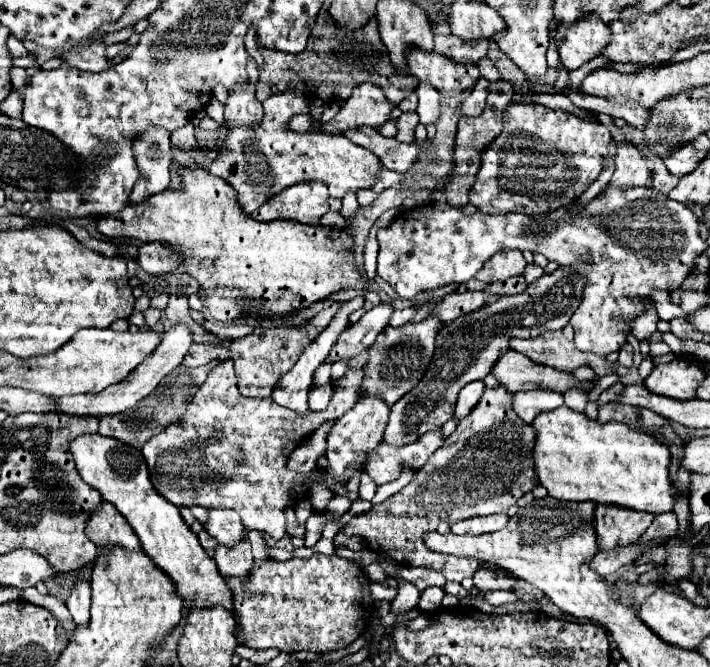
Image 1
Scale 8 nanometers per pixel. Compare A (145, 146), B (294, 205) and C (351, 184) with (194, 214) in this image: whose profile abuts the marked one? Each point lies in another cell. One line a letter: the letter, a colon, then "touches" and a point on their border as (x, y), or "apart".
A: touches (149, 195)
B: touches (283, 219)
C: touches (234, 191)

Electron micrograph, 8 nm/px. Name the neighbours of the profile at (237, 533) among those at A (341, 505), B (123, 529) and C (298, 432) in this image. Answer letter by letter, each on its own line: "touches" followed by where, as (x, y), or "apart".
A: apart
B: apart
C: touches (231, 510)

